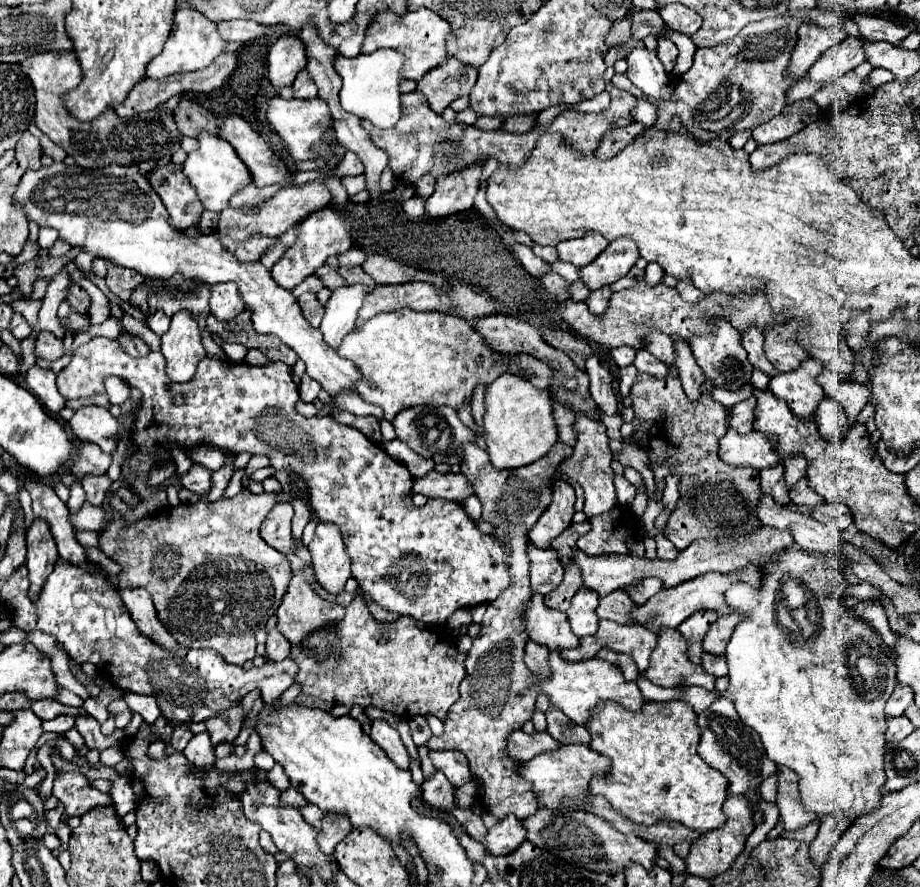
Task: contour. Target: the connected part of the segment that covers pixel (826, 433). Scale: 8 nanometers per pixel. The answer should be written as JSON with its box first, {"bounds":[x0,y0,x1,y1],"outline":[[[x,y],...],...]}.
{"bounds":[816,396,849,440],"outline":[[[826,396],[824,402],[818,406],[816,424],[818,424],[820,434],[826,440],[838,438],[838,436],[846,434],[846,430],[849,430],[842,406],[830,396]]]}

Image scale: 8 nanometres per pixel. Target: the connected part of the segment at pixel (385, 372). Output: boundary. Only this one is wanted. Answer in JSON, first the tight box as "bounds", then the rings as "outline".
{"bounds":[336,308,504,420],"outline":[[[400,308],[392,312],[382,312],[364,322],[364,326],[352,330],[342,344],[336,348],[340,358],[348,358],[358,366],[360,380],[356,382],[356,394],[370,404],[376,404],[384,410],[386,420],[394,420],[394,416],[410,406],[452,406],[458,410],[466,398],[472,396],[472,390],[478,382],[490,384],[496,380],[504,368],[494,368],[496,354],[484,344],[484,340],[474,334],[468,320],[452,316],[452,314],[438,314],[438,312],[416,312],[412,308]]]}

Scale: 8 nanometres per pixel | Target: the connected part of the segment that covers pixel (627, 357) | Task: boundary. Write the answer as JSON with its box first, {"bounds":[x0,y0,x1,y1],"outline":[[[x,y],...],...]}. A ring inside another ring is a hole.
{"bounds":[612,346,636,368],"outline":[[[620,346],[620,348],[614,348],[612,350],[612,358],[614,362],[624,368],[624,366],[630,366],[634,362],[634,356],[636,356],[636,350],[630,348],[630,346]]]}

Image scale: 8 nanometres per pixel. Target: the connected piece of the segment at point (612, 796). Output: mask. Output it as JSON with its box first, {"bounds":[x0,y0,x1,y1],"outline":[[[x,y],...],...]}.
{"bounds":[584,702,728,830],"outline":[[[602,702],[592,712],[584,724],[592,736],[590,748],[598,754],[610,758],[610,768],[604,776],[594,776],[590,780],[590,794],[604,796],[616,812],[636,824],[654,824],[662,818],[680,822],[690,830],[714,830],[726,822],[722,804],[726,800],[728,780],[710,768],[696,752],[700,730],[696,726],[696,712],[684,702],[644,702],[640,712],[628,712],[616,702]]]}

